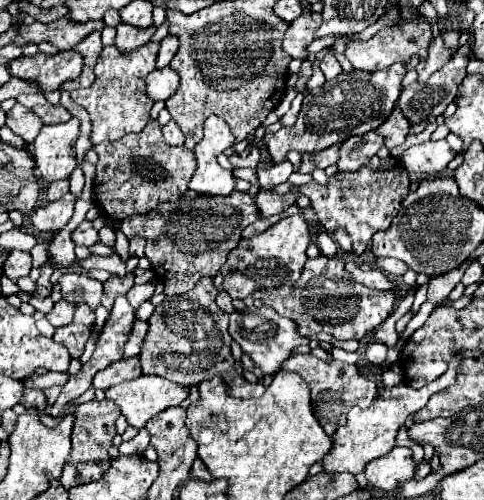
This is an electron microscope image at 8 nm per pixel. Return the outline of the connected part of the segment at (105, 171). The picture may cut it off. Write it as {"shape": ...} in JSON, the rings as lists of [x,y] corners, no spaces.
{"shape":[[[149,119],[141,133],[129,133],[115,143],[95,145],[99,155],[97,161],[97,179],[95,179],[95,203],[103,209],[101,213],[111,219],[125,219],[137,213],[149,213],[161,201],[173,201],[187,191],[187,183],[195,171],[195,155],[187,147],[171,147],[163,141],[161,125],[157,119]]]}

